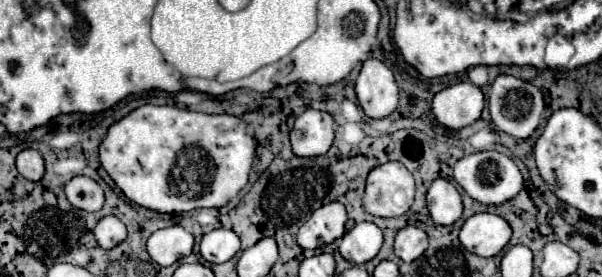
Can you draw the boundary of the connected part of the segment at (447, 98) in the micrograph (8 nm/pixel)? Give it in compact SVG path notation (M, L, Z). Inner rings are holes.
M456 83L436 93L432 101L434 117L448 129L462 129L474 123L484 109L484 95L472 83Z

